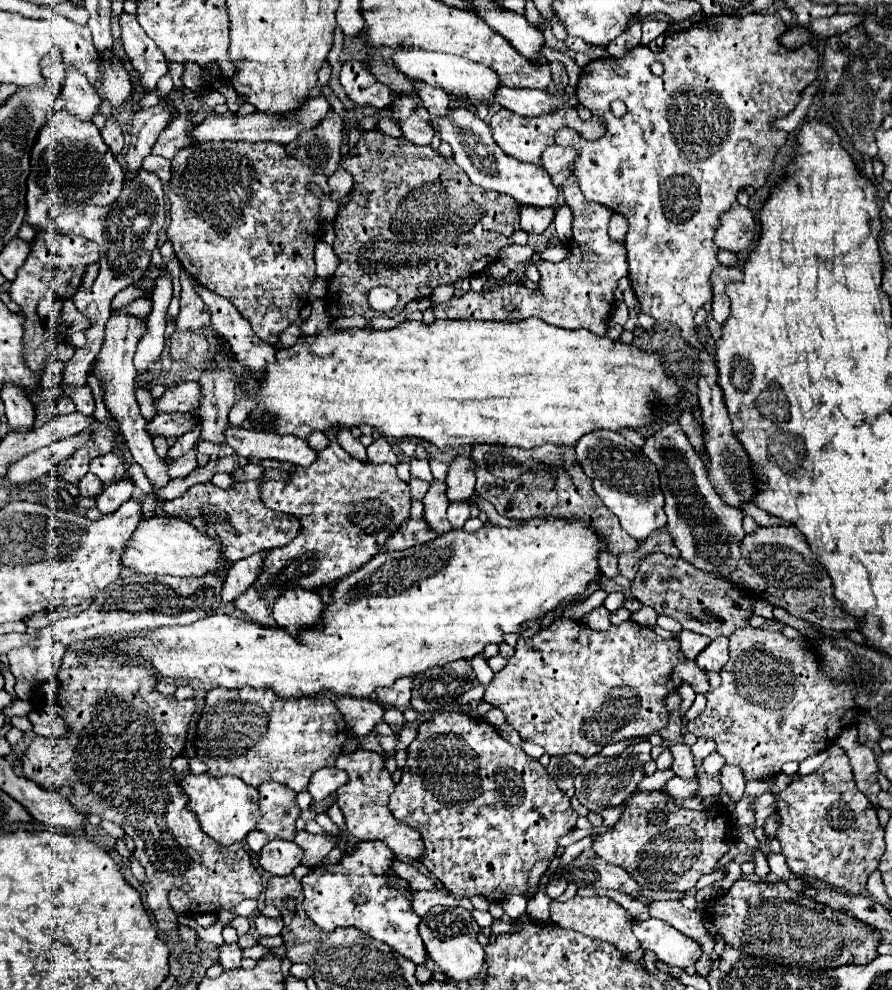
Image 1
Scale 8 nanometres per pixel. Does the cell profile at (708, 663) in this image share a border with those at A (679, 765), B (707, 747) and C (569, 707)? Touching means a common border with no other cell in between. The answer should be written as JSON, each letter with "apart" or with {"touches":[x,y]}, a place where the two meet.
{"A":"apart","B":"apart","C":{"touches":[698,666]}}

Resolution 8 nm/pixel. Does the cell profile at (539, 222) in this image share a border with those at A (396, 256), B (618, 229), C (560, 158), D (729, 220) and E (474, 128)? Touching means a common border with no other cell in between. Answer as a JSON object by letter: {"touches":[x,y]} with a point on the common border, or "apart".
{"A":{"touches":[519,216]},"B":"apart","C":"apart","D":"apart","E":{"touches":[536,205]}}

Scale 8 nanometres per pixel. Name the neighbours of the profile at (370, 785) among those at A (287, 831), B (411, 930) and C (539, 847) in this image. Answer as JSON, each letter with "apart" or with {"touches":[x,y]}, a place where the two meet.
{"A":"apart","B":{"touches":[381,842]},"C":{"touches":[406,823]}}

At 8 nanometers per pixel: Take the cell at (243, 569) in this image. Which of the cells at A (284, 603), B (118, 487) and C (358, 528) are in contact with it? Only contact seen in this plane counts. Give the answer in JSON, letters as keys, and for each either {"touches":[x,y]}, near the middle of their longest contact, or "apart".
{"A":"apart","B":"apart","C":{"touches":[254,580]}}

